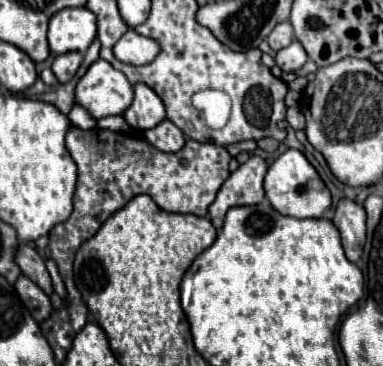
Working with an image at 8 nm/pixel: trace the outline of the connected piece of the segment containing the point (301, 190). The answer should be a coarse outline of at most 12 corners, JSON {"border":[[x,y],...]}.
{"border":[[286,150],[264,178],[270,204],[320,218],[328,188],[300,150]]}

